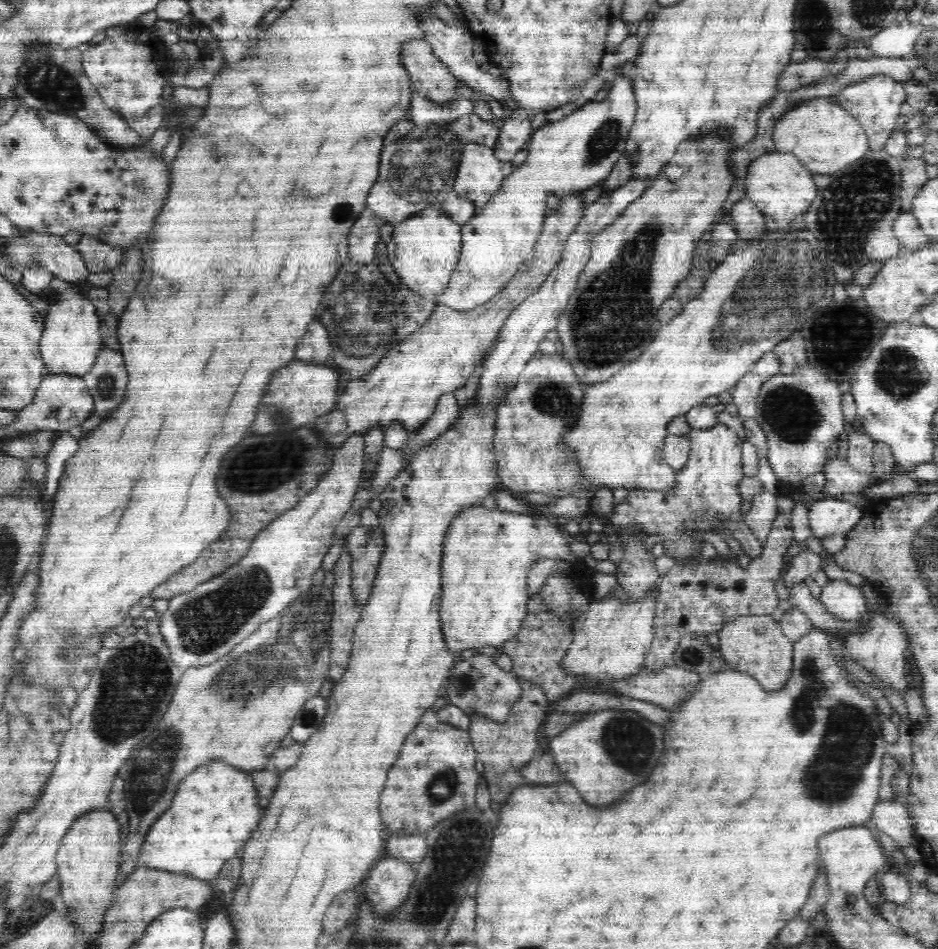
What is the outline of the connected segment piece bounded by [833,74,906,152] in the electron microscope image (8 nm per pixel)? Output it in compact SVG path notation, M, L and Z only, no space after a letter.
M874 74L844 88L840 93L835 94L833 99L858 120L868 135L869 150L874 152L885 148L885 141L896 129L896 119L901 115L900 106L906 102L906 92L904 92L904 82L896 82L886 75Z

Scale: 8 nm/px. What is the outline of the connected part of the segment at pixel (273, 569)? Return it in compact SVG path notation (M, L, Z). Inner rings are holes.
M352 436L339 448L335 449L331 468L319 479L312 492L286 511L254 538L253 545L235 566L226 573L218 574L202 586L195 586L186 594L174 596L169 600L169 608L162 613L162 622L166 622L166 645L178 668L186 671L191 667L207 666L228 654L236 644L247 635L258 630L263 622L286 612L303 593L310 588L312 576L321 568L325 554L334 544L334 534L341 520L351 509L357 490L361 487L362 470L364 469L364 436Z

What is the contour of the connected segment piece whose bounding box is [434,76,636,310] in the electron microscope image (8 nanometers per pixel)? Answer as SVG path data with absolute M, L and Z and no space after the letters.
M629 76L616 77L609 89L604 100L582 102L579 109L570 116L548 122L533 132L528 160L502 180L495 198L488 200L482 210L461 225L463 241L458 266L452 273L448 288L436 296L435 306L444 303L453 310L467 310L488 302L521 269L521 265L531 258L548 212L544 196L550 192L558 196L558 199L572 197L570 192L580 190L582 193L608 178L613 166L623 156L636 114L634 91L631 89Z

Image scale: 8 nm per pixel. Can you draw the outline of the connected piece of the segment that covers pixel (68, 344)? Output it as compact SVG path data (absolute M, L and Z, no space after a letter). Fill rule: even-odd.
M53 276L49 287L55 294L48 305L42 306L46 312L45 330L39 344L47 374L81 377L92 370L98 353L104 348L100 317L92 301L66 280Z

